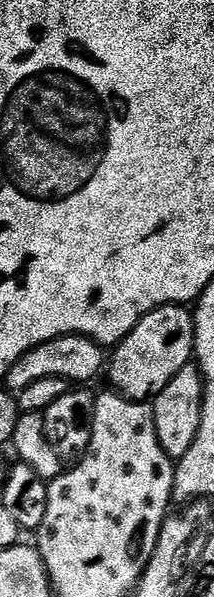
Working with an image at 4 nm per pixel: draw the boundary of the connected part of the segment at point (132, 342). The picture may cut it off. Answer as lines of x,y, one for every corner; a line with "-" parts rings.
171,305
169,307
158,307
154,311
149,311
143,319
140,320
133,329
121,339
119,343
113,348
112,354
114,356
109,356
108,359
108,375
110,371
110,383
115,392
119,395
125,395
127,399
136,399
139,401
150,401
153,400
155,395
161,393
164,389
164,385
168,385
168,381
172,381
172,377
176,377
176,373
180,373
180,369
191,366
192,360
194,359
194,316
192,314
191,308
186,305

